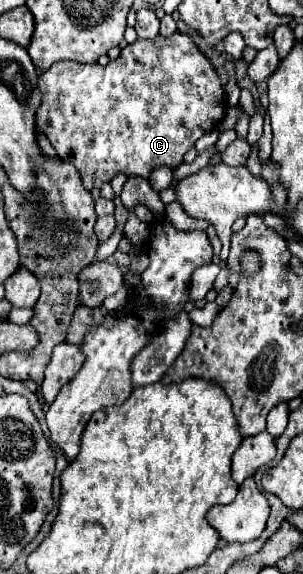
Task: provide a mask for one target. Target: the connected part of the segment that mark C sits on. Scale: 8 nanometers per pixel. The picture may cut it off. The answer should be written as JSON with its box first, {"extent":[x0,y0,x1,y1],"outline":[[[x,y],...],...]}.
{"extent":[36,32,226,190],"outline":[[[176,32],[172,36],[156,36],[152,40],[136,40],[134,44],[128,44],[120,56],[112,62],[108,62],[104,68],[100,64],[80,64],[80,62],[56,62],[50,70],[42,72],[40,78],[38,78],[38,90],[42,94],[42,102],[36,110],[36,126],[48,136],[50,144],[54,146],[56,154],[62,158],[62,160],[68,160],[76,166],[76,170],[80,172],[82,176],[82,182],[88,190],[92,188],[100,188],[102,182],[106,180],[112,180],[116,174],[126,174],[128,178],[130,176],[140,176],[140,178],[150,178],[150,174],[160,168],[160,166],[170,166],[170,168],[176,168],[178,164],[182,164],[182,156],[194,148],[196,140],[200,136],[204,136],[206,132],[212,132],[214,128],[218,128],[218,124],[222,122],[224,114],[226,114],[226,104],[224,104],[224,90],[222,90],[222,82],[220,82],[220,76],[216,72],[216,68],[210,64],[210,60],[200,52],[200,48],[194,44],[194,40],[188,36],[188,34],[182,34],[182,32]]]}

